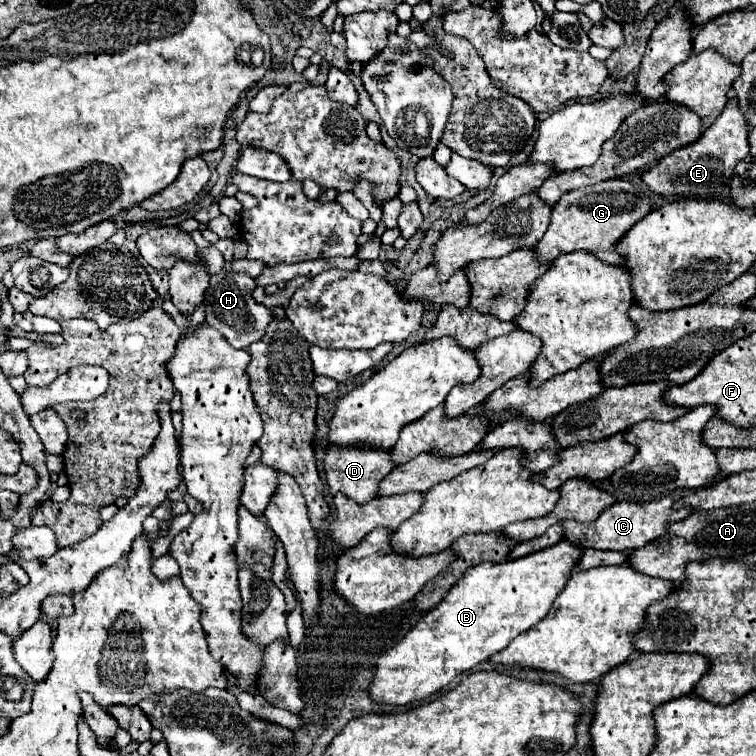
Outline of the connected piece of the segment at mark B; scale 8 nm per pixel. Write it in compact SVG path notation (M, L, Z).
M562 540L556 546L528 554L518 560L500 564L478 564L468 568L458 580L458 584L454 584L454 588L446 592L440 604L436 604L426 616L422 616L420 622L396 646L386 650L378 658L368 688L370 700L374 700L376 704L406 706L410 702L430 696L432 692L442 690L460 672L466 672L480 662L486 662L492 654L506 648L520 632L532 628L548 614L554 596L558 596L558 592L566 584L566 576L570 576L570 568L578 562L578 556L580 548L570 544L568 540Z

